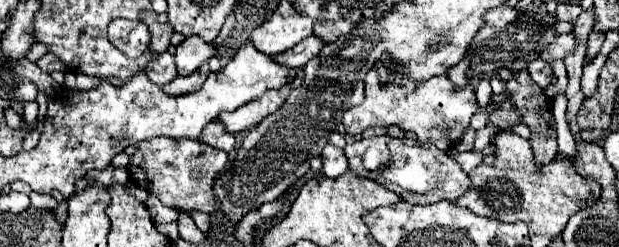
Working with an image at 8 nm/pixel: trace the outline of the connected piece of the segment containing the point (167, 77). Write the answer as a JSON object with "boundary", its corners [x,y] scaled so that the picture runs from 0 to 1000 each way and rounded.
{"boundary":[[[262,211],[255,235],[239,243],[233,291],[255,348],[262,348],[268,332],[278,332],[288,308],[284,267],[281,267],[281,227],[275,211]]]}

